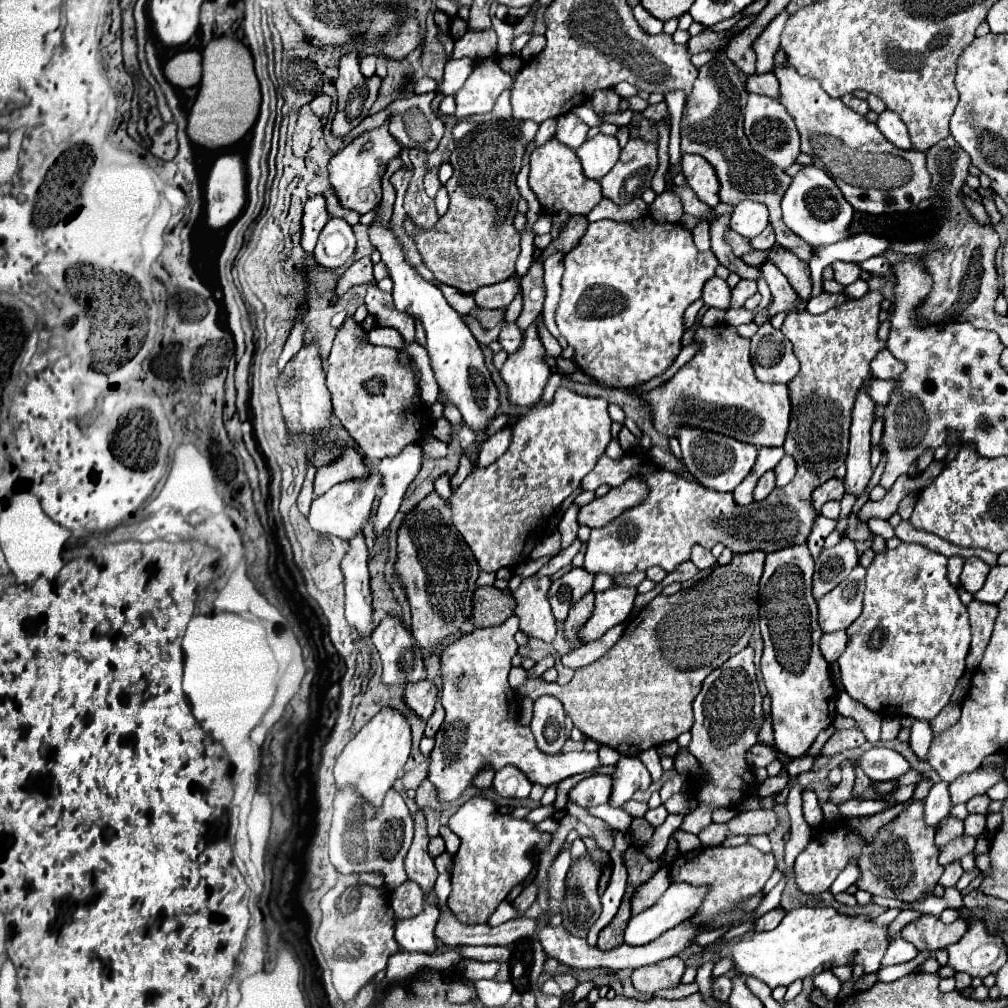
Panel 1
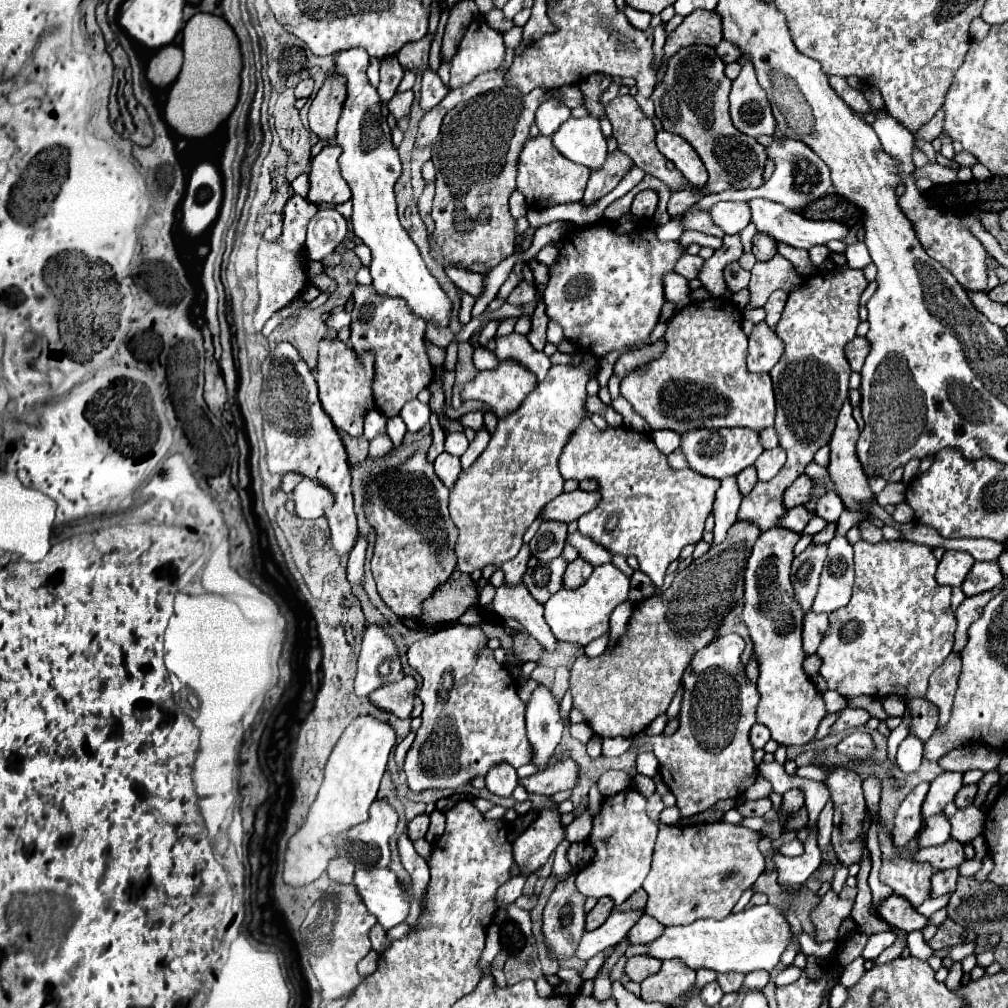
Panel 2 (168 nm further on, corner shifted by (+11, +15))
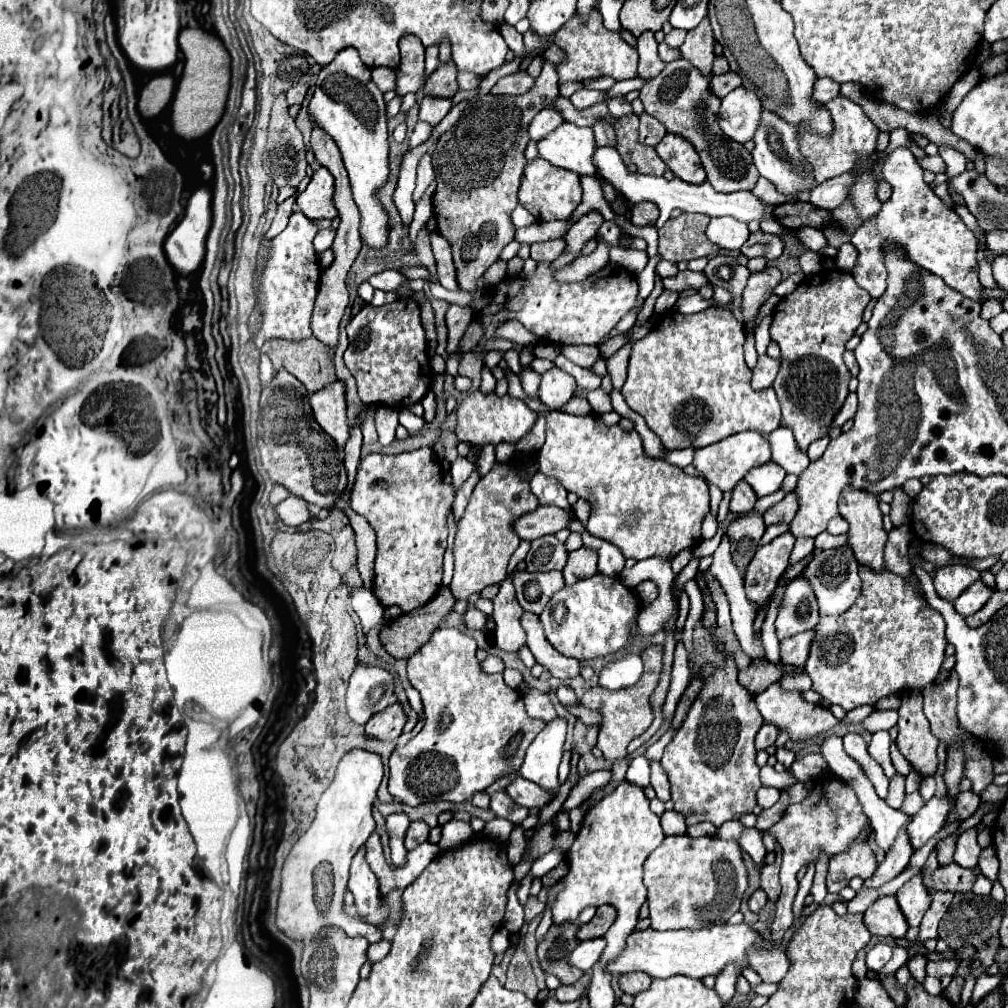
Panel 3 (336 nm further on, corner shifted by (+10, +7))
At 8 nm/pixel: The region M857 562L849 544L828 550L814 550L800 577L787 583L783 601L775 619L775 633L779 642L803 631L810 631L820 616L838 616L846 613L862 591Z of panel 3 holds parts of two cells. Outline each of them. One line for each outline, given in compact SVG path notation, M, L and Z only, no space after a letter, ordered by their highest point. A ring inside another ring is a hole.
M849 544L828 550L814 550L800 577L809 582L817 598L820 616L838 616L846 613L862 591L859 575L860 563L857 562Z
M803 577L788 582L782 598L774 624L779 642L812 630L820 619L817 598Z

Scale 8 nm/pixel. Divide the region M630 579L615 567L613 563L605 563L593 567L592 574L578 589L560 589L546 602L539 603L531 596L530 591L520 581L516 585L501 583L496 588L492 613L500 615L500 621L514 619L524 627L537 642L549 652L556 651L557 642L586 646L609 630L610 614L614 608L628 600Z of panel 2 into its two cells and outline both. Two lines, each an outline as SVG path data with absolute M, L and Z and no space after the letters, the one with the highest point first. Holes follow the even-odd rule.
M613 563L593 567L592 574L578 589L560 589L544 602L544 619L557 642L586 646L609 630L610 614L628 600L629 588L630 579Z
M520 581L516 585L501 583L496 588L492 613L500 615L500 621L514 619L549 652L556 651L557 640L544 619L544 604L534 600L530 591Z

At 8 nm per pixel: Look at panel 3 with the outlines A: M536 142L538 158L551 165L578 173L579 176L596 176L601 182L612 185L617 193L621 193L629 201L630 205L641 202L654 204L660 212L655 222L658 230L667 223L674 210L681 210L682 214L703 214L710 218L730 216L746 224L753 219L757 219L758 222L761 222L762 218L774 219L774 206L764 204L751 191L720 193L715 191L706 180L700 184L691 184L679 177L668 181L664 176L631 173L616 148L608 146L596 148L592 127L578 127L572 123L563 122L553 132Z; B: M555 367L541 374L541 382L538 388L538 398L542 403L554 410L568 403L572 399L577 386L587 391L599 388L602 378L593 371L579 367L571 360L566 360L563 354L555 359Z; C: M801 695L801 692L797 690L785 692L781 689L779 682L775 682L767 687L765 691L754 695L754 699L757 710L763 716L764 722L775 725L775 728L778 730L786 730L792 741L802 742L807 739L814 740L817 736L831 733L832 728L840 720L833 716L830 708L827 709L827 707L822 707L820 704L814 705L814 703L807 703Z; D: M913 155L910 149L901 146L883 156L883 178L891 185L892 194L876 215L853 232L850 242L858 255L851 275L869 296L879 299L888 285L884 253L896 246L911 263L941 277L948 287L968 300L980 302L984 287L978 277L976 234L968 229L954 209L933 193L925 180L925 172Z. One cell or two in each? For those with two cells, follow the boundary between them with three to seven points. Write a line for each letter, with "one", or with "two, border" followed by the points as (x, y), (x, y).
A: two, border (595, 147), (591, 159), (596, 175)
B: two, border (556, 366), (568, 372), (578, 385)
C: one
D: one

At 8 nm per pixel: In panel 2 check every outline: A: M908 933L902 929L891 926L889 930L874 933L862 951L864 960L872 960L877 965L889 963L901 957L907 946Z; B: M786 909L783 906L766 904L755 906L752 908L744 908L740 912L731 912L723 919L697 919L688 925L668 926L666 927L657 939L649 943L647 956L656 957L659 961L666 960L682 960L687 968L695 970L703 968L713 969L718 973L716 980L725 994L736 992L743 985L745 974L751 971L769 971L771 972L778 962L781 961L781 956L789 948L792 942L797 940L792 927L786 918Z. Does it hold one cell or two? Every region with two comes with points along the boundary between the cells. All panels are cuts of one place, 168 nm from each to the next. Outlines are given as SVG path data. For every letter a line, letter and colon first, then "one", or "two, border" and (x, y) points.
A: two, border (890, 929), (896, 934), (896, 939), (872, 961)
B: two, border (745, 973), (729, 971), (718, 974)

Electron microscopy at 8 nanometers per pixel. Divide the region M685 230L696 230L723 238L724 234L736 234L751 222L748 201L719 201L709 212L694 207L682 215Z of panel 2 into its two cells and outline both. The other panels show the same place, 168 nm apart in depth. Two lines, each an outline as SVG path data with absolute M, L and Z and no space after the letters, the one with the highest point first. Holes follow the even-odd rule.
M719 201L709 210L711 220L725 234L736 234L751 222L748 201Z
M693 207L682 215L680 220L683 222L685 230L701 231L718 238L724 237L723 229L712 222L709 212L696 210Z

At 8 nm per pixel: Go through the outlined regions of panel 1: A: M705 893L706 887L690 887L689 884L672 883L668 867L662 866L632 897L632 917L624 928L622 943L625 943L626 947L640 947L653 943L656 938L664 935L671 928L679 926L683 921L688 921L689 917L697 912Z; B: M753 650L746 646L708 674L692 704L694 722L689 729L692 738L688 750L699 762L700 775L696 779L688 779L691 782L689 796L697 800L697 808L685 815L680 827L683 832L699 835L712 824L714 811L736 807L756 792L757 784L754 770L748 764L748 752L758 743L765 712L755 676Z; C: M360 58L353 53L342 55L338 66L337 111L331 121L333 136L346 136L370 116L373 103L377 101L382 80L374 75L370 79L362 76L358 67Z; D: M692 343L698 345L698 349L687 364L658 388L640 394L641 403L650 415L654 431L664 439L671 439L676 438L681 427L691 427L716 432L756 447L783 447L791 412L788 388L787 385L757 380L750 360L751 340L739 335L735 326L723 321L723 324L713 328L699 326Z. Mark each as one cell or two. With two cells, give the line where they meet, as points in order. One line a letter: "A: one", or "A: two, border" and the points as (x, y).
A: two, border (672, 883), (654, 904), (637, 915), (632, 915)
B: one
C: one
D: one

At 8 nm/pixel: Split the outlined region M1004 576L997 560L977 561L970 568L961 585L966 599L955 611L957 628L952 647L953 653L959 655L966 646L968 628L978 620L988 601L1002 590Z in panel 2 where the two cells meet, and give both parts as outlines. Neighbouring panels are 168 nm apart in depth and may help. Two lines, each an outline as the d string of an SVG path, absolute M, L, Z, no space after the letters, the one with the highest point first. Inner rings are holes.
M997 560L977 561L966 575L961 590L966 597L977 596L1003 584L1004 576Z
M1003 584L994 587L994 589L989 589L985 593L980 593L977 596L965 597L966 599L960 603L955 611L957 628L952 647L953 653L959 655L962 652L962 649L966 646L966 642L968 642L968 628L970 628L970 625L974 621L978 620L984 610L984 606L1002 590L1002 587Z

